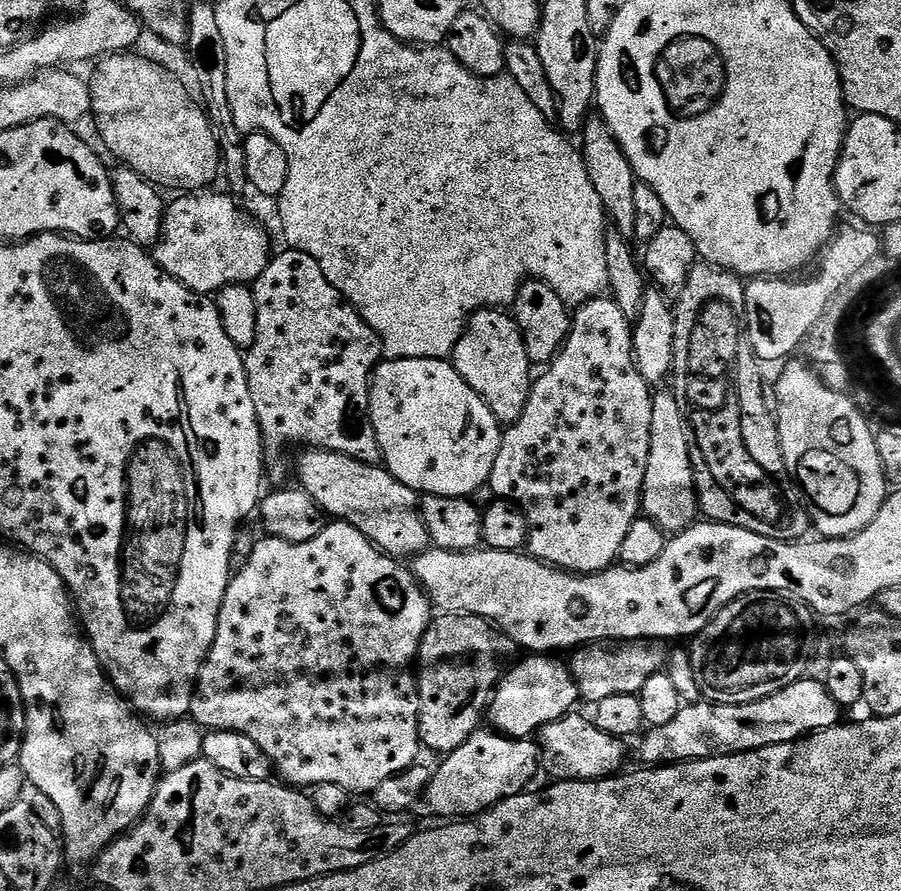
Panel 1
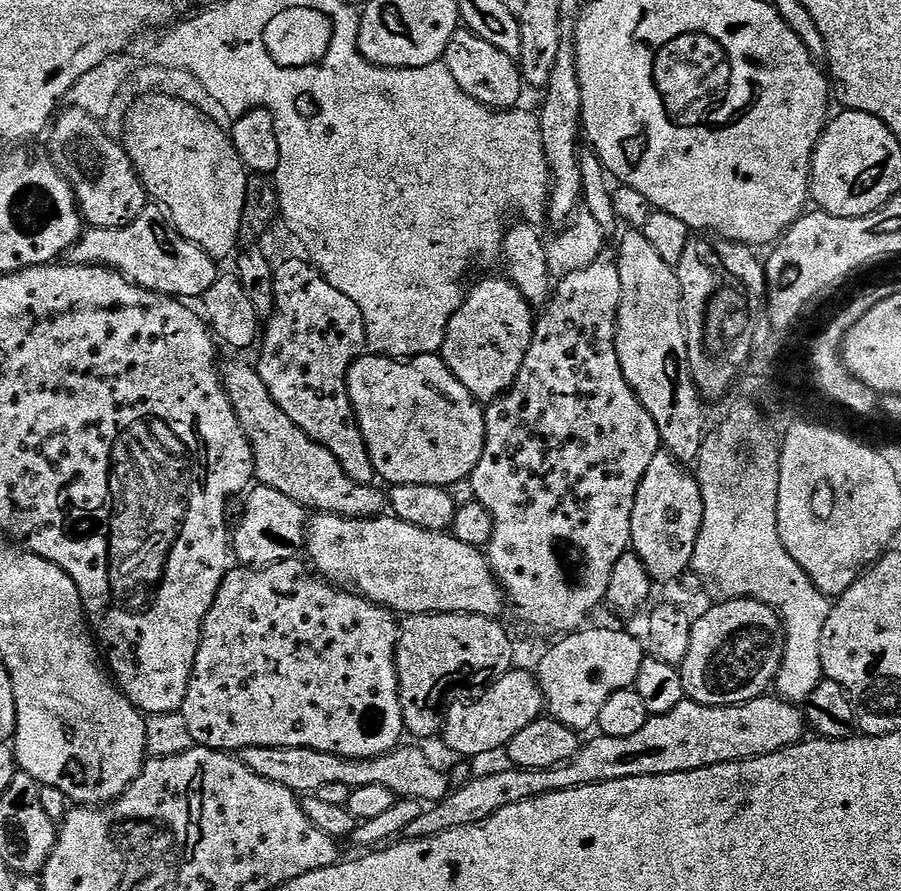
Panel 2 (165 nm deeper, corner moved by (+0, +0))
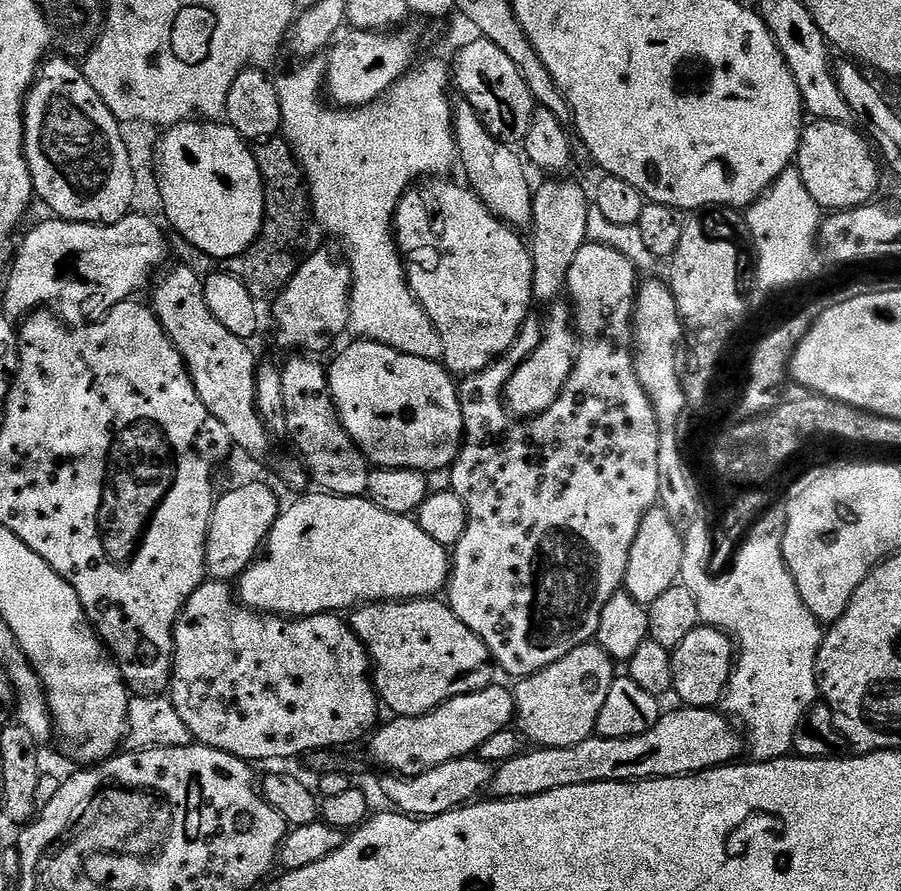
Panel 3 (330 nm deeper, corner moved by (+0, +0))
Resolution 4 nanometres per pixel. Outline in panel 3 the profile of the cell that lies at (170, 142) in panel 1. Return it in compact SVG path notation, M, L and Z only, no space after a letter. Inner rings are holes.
M195 122L189 128L177 129L167 138L158 141L156 152L156 172L160 175L160 200L164 203L164 212L168 215L170 223L176 227L176 232L188 244L193 244L200 252L205 252L208 256L213 256L216 260L232 260L243 257L249 251L248 248L260 236L260 231L266 225L266 209L264 207L264 183L260 180L260 171L256 165L256 158L253 149L245 141L240 139L240 135L224 122Z

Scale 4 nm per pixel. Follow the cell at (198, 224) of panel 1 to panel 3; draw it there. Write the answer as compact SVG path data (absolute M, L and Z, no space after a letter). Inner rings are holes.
M129 214L123 220L119 220L117 224L79 224L73 220L62 220L59 218L48 218L45 224L40 224L24 241L19 241L18 247L14 252L14 259L10 265L10 271L4 288L4 308L2 308L3 315L7 316L9 321L20 322L25 318L31 317L35 308L53 308L59 319L68 326L84 326L89 323L91 316L95 318L103 318L117 308L119 304L125 303L144 283L148 280L148 275L151 274L155 268L160 268L168 260L168 244L164 241L164 236L160 233L160 228L152 220L147 220L144 216L136 216L137 214Z

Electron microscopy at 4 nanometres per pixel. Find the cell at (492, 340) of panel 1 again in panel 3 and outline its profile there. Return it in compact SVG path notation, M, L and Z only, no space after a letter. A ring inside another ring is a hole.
M452 188L445 196L412 196L413 194L405 194L400 197L396 214L392 217L392 227L396 238L396 248L400 251L400 258L404 261L404 275L408 281L408 288L416 295L416 301L424 307L425 314L430 318L430 322L436 328L437 334L442 342L442 350L444 351L442 363L449 373L455 374L457 377L463 378L471 376L473 372L481 372L486 366L490 366L495 360L500 359L509 346L516 340L524 326L525 320L529 319L528 312L534 305L534 297L532 295L532 253L529 245L526 243L519 231L512 225L504 223L493 214L490 209L485 206L480 197L471 191L463 192L460 188Z

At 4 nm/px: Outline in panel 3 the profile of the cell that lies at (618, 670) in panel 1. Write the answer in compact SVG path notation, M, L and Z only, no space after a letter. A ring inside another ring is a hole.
M589 642L570 650L566 658L558 658L550 666L538 670L532 676L525 676L514 688L516 698L515 727L519 735L529 740L529 745L537 748L569 748L578 746L590 739L596 731L598 714L602 714L602 702L606 702L606 694L610 694L612 681L617 679L614 662L600 649L600 645Z

